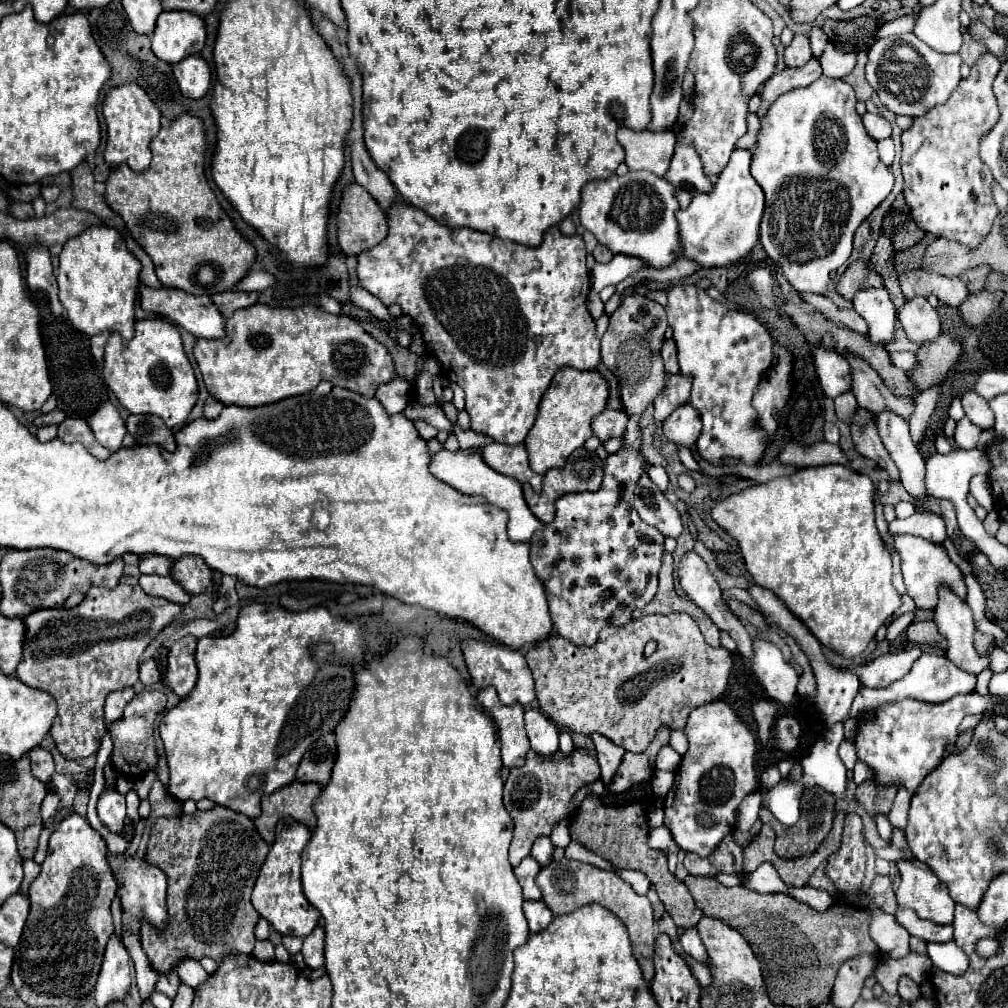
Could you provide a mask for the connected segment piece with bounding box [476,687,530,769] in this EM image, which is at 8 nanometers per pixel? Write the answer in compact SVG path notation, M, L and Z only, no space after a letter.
M486 687L478 691L478 703L490 713L494 719L500 741L502 741L502 763L504 767L522 767L524 757L530 749L526 731L524 731L524 707L522 705L502 705L494 687Z

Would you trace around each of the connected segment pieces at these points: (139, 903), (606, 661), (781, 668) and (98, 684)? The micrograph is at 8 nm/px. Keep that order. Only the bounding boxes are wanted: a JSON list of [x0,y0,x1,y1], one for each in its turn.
[[108,855,168,931],[524,613,732,753],[752,639,798,707],[16,583,182,759]]

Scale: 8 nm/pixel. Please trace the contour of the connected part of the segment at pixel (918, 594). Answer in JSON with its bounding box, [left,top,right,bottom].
[894,535,966,611]

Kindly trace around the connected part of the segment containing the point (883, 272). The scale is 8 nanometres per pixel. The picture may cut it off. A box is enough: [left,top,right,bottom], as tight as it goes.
[870,235,906,315]

